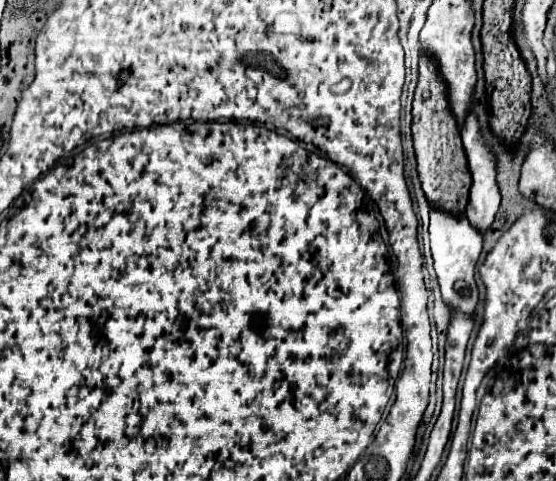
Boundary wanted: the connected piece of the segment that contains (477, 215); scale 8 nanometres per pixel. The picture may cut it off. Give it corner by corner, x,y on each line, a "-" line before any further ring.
470,111
470,119
466,119
466,127
462,127
462,143
464,143
464,151
466,151
466,157
468,157
468,167
470,167
470,173
472,173
472,189
470,189
470,201
468,201
468,207
466,207
466,219
470,221
470,225
474,229
478,229
480,233
488,231
488,227
494,223
494,217
498,213
498,207
500,207
500,193
498,193
498,185
496,185
496,163
494,163
494,157
490,153
490,149
486,147
482,135
480,135
480,127
478,127
478,121
474,117
474,111

